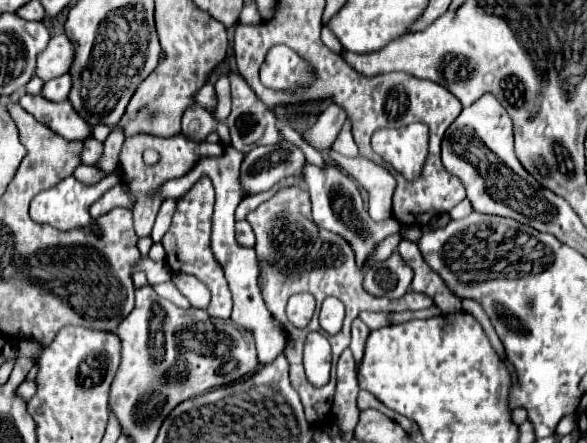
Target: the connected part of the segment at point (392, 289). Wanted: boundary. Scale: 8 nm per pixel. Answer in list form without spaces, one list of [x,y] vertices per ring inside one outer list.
[[[394,251],[386,261],[376,263],[364,275],[364,289],[374,297],[398,299],[408,293],[414,271]]]

